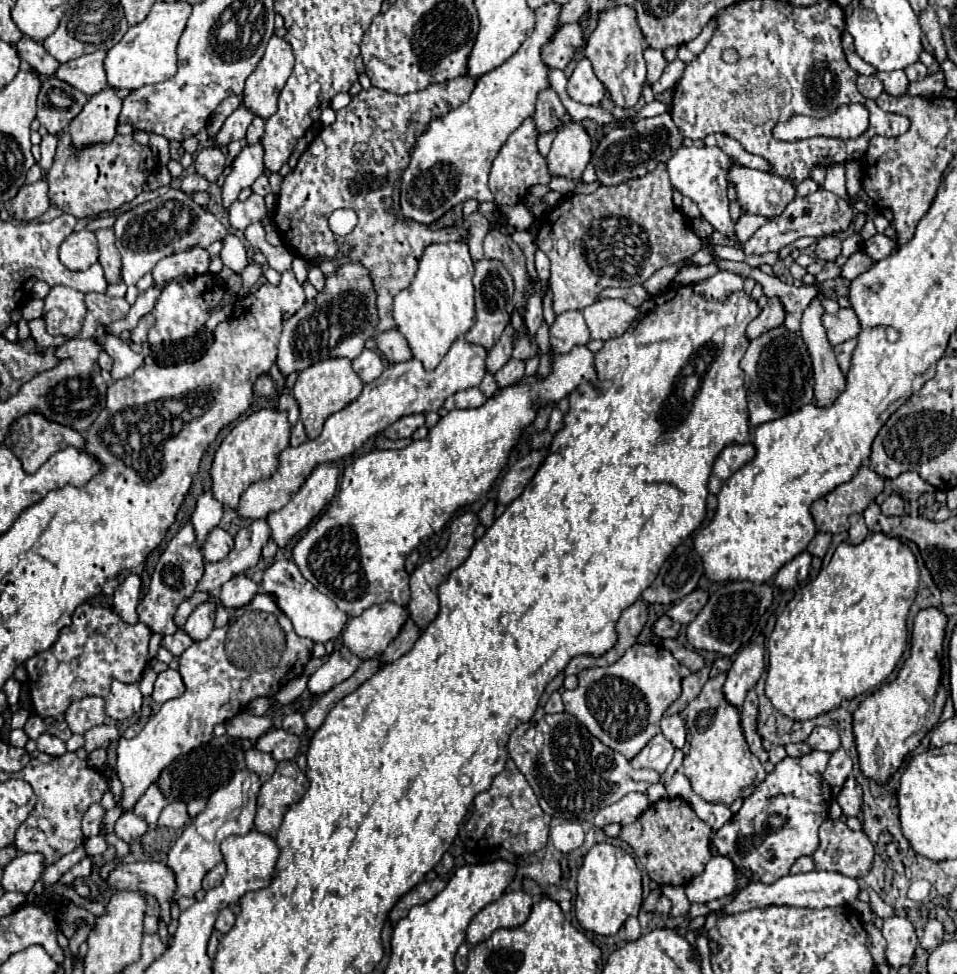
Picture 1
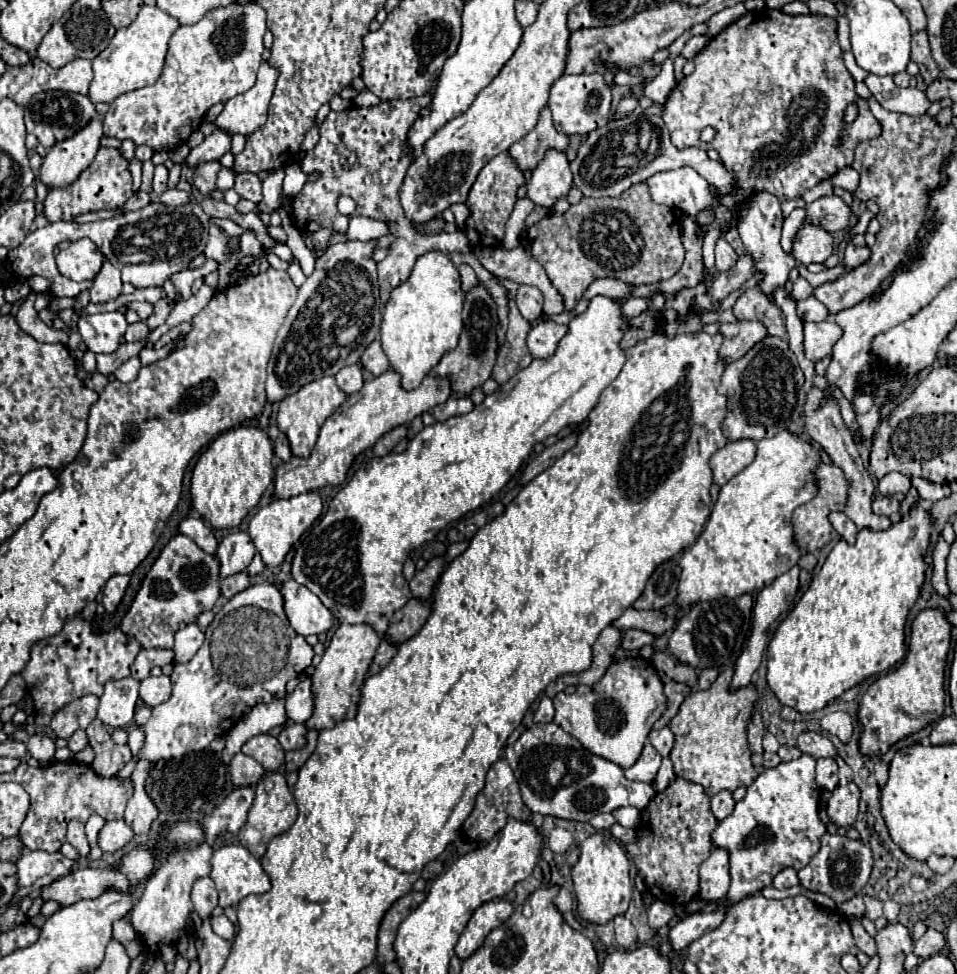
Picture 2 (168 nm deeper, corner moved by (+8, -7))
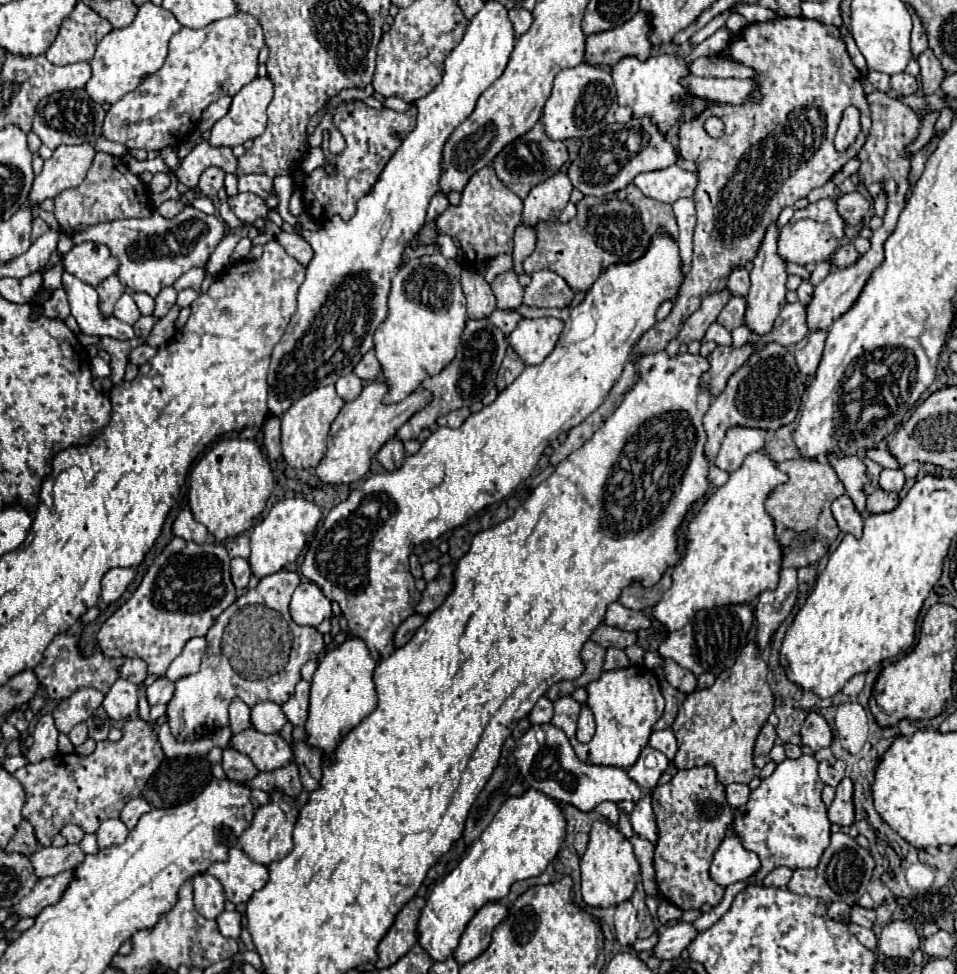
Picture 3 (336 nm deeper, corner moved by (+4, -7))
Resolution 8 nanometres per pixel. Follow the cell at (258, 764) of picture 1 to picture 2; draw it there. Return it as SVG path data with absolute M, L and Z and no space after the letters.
M239 752L233 756L229 772L235 786L255 786L263 778L265 768L255 758Z

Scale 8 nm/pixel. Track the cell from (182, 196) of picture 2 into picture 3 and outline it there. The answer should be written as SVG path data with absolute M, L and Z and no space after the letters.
M167 200L161 206L157 206L155 212L161 214L163 218L175 218L183 208L185 208L185 204L181 200Z

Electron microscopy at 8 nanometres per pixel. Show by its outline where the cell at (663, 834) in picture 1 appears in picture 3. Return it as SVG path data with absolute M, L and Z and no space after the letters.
M711 764L679 770L667 784L653 792L653 812L657 816L659 840L655 846L655 874L659 894L681 910L697 910L705 902L717 906L723 900L725 888L709 876L709 864L715 850L733 824L735 808L725 798L725 786L717 780Z

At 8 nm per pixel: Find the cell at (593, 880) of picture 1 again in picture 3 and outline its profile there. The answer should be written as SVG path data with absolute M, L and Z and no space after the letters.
M595 822L589 832L589 846L581 858L581 894L587 906L609 908L631 898L639 874L639 862L631 842L609 822Z

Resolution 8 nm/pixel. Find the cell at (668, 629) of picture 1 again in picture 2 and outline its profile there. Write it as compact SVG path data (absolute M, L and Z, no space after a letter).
M627 630L625 636L623 636L621 648L625 648L625 650L639 650L639 648L643 648L647 644L653 644L653 640L655 640L655 636L649 634L649 632L643 632L643 630Z

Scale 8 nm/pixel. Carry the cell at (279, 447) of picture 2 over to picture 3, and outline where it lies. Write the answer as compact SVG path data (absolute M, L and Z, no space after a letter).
M269 416L263 424L263 446L271 460L277 460L281 456L281 442L279 442L279 418Z

